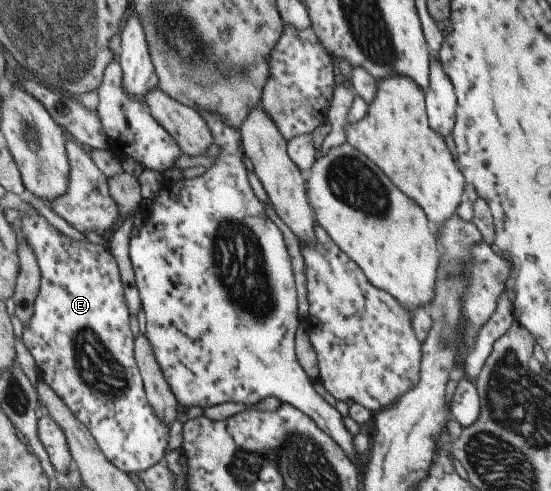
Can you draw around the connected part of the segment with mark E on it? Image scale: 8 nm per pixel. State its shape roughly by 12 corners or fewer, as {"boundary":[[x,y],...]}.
{"boundary":[[33,211],[21,339],[112,466],[163,461],[109,249]]}

